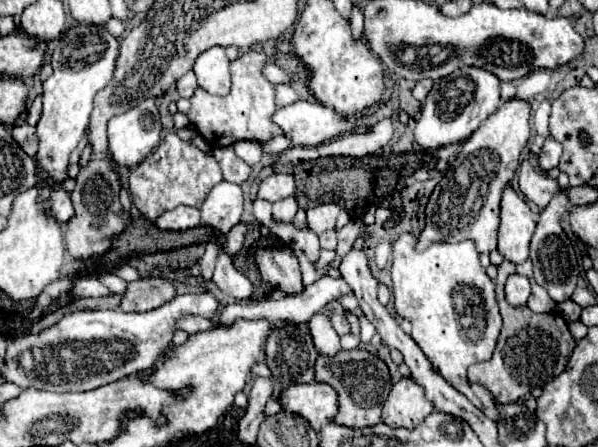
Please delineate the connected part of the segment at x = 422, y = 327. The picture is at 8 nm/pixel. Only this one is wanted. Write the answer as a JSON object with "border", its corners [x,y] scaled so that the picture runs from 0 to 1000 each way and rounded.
{"border":[[[674,523],[657,546],[657,653],[661,694],[691,725],[691,761],[731,814],[731,828],[758,868],[784,890],[814,935],[834,940],[834,917],[814,868],[784,859],[778,832],[788,814],[818,805],[841,725],[828,667],[828,631],[804,595],[791,537],[724,541],[714,559],[697,559],[701,528]]]}

